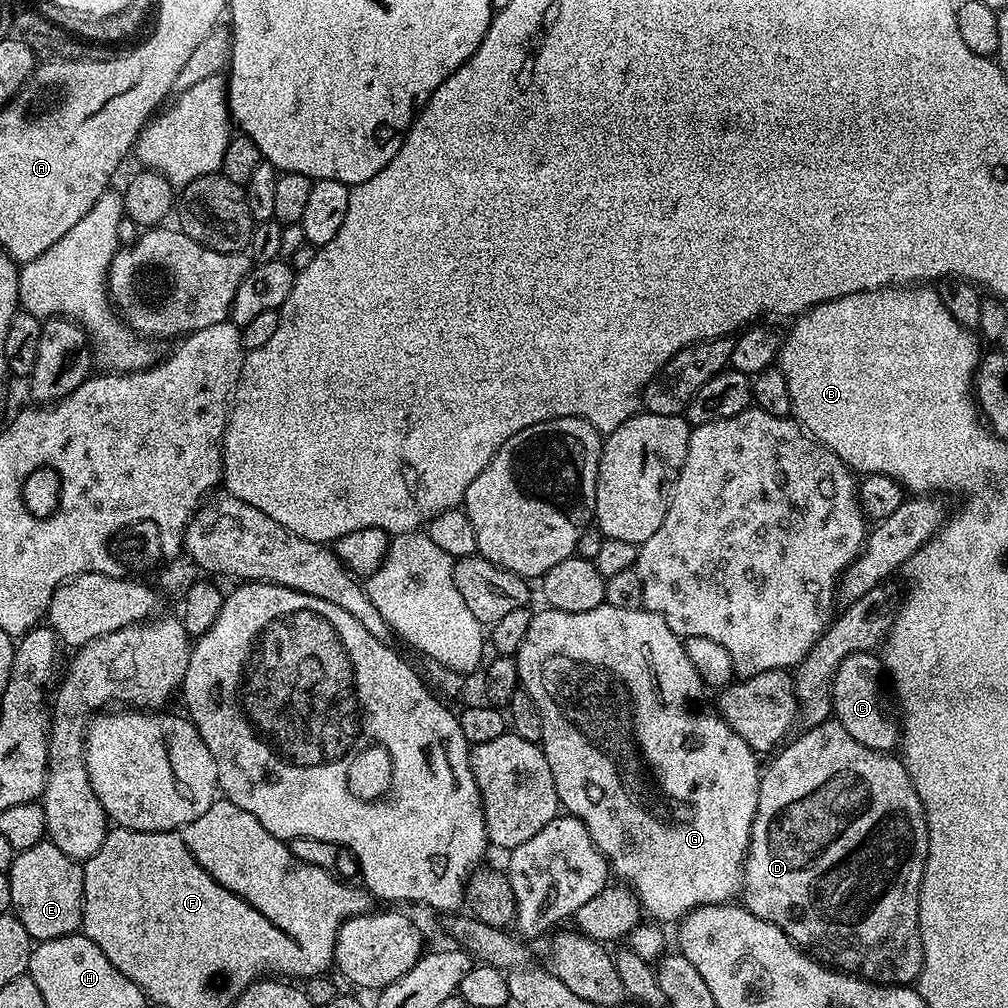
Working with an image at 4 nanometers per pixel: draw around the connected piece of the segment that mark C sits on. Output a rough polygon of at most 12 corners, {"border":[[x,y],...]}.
{"border":[[875,651],[852,654],[832,679],[846,734],[891,753],[902,724]]}

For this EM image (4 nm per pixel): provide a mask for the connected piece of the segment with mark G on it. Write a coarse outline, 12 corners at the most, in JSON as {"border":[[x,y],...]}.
{"border":[[647,608],[514,657],[653,921],[741,895],[762,764]]}

